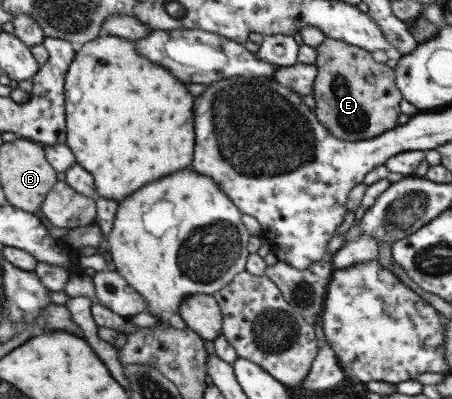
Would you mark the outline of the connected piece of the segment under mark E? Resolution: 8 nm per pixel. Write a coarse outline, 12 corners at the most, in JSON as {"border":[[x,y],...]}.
{"border":[[332,38],[315,47],[315,115],[343,141],[398,126],[394,69]]}

